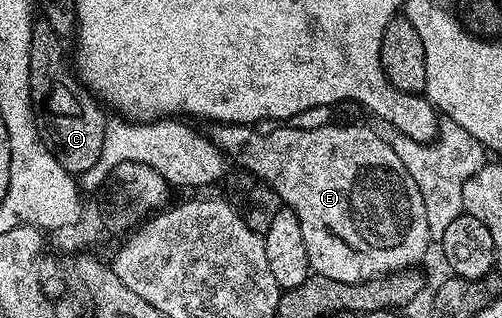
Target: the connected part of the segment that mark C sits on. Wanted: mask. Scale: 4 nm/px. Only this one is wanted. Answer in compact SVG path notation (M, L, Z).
M37 17L33 20L31 29L31 101L33 110L37 112L41 134L49 152L67 169L70 175L80 177L84 171L91 169L95 161L99 161L99 153L103 153L103 141L105 140L105 124L107 115L104 115L102 104L95 98L93 92L88 91L77 78L74 68L65 60L65 47L62 36L51 29L51 25L45 18Z

